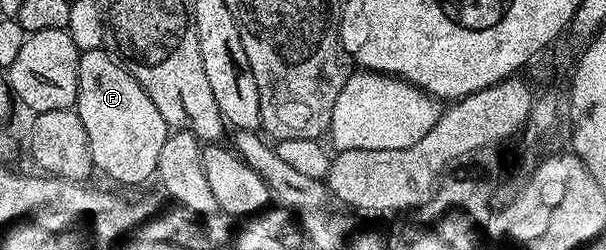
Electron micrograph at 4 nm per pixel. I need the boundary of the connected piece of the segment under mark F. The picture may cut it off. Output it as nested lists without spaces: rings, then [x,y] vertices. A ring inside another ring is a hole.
[[[107,50],[86,51],[80,56],[78,93],[74,109],[86,125],[90,137],[92,166],[109,175],[116,183],[144,183],[155,176],[162,145],[166,145],[170,128],[162,121],[158,105],[150,101],[146,89]]]

